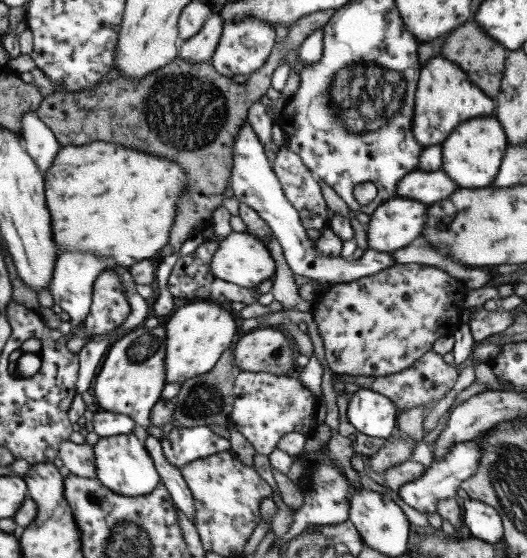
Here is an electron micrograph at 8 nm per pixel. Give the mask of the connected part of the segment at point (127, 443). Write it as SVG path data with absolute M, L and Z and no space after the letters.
M128 432L126 435L99 437L91 448L96 479L110 491L124 497L138 497L150 493L160 484L152 459L134 434Z

